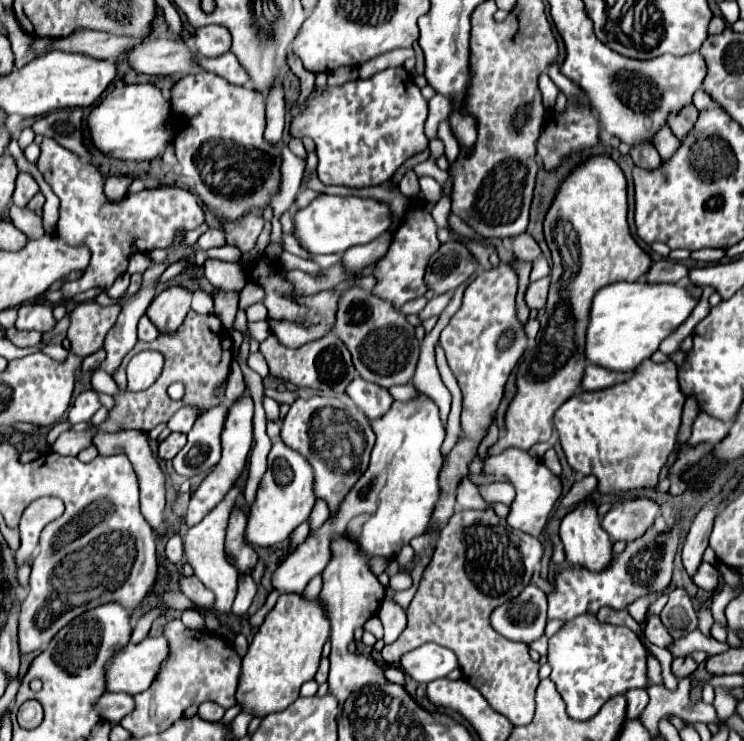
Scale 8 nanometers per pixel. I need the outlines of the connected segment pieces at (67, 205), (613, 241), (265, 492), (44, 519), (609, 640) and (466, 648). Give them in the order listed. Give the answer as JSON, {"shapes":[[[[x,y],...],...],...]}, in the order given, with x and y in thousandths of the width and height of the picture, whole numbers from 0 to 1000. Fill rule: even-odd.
{"shapes":[[[[58,188],[50,225],[71,260],[82,269],[82,296],[77,298],[74,317],[90,331],[114,331],[122,339],[122,352],[109,377],[90,379],[82,389],[87,404],[122,387],[149,387],[152,379],[171,366],[173,344],[192,336],[184,331],[190,323],[195,323],[195,339],[224,336],[224,328],[230,328],[241,306],[251,306],[254,312],[276,298],[276,285],[267,279],[265,266],[238,252],[219,250],[203,258],[192,255],[168,260],[163,271],[147,271],[138,260],[141,236],[120,217],[79,198],[71,188]]],[[[797,209],[765,231],[765,236],[751,247],[746,258],[746,269],[730,298],[730,312],[743,350],[738,404],[733,412],[733,422],[724,428],[727,444],[722,452],[722,468],[716,471],[716,476],[708,476],[703,482],[695,498],[695,530],[679,555],[679,587],[671,590],[668,601],[660,606],[660,614],[668,614],[681,603],[698,603],[708,609],[719,598],[738,595],[743,584],[743,557],[751,547],[757,547],[767,533],[776,530],[789,493],[789,487],[784,484],[784,466],[797,398],[808,387],[829,379],[859,379],[870,368],[870,360],[875,360],[872,344],[853,328],[845,314],[840,236],[835,225],[816,209]]],[[[378,595],[367,598],[359,614],[359,636],[348,649],[343,676],[335,682],[329,727],[343,738],[367,738],[383,730],[394,714],[399,714],[423,682],[421,668],[421,636],[418,628]]],[[[52,671],[47,673],[28,695],[26,717],[28,717],[28,738],[23,744],[23,760],[31,762],[34,752],[47,744],[52,733],[52,722],[63,706],[77,700],[85,692],[85,679],[71,671]]],[[[778,830],[767,838],[759,838],[757,846],[738,862],[738,879],[735,879],[735,895],[741,897],[741,919],[749,924],[757,946],[762,949],[762,962],[770,970],[789,973],[810,954],[816,943],[824,938],[843,935],[853,927],[870,927],[870,876],[859,865],[859,860],[845,846],[805,841],[800,830]]],[[[630,687],[630,690],[612,692],[601,703],[601,709],[593,714],[585,746],[569,771],[569,779],[563,784],[555,811],[547,819],[544,852],[536,857],[536,862],[531,868],[515,873],[517,895],[534,897],[539,884],[566,873],[569,868],[582,865],[593,873],[606,876],[614,884],[617,903],[622,906],[622,916],[628,922],[633,922],[652,941],[652,946],[660,949],[660,954],[668,962],[679,965],[692,978],[714,976],[716,962],[719,962],[719,930],[724,924],[724,911],[722,911],[724,897],[719,897],[719,892],[714,892],[714,887],[708,881],[708,870],[684,865],[676,857],[671,857],[660,846],[657,833],[665,819],[690,808],[711,789],[719,762],[727,757],[727,749],[730,749],[730,735],[724,727],[719,727],[698,714],[684,711],[681,703],[676,698],[668,698],[663,687],[652,687],[652,690]],[[585,787],[595,789],[593,803],[587,803],[582,798]]]]}

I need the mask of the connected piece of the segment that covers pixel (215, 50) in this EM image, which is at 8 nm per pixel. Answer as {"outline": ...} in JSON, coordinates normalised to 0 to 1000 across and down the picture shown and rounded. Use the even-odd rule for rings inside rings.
{"outline":[[[276,34],[262,39],[262,66],[273,77],[294,77],[310,66],[310,45],[297,34]]]}

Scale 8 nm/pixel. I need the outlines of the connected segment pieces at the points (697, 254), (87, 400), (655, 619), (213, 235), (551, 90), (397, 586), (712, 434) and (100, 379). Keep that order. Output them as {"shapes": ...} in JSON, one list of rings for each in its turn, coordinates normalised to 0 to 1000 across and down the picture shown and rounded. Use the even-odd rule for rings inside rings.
{"shapes":[[[[940,336],[940,339],[931,339],[929,347],[934,352],[948,352],[948,355],[966,355],[972,350],[974,339],[972,336]]],[[[114,528],[114,530],[106,530],[90,557],[90,565],[95,571],[101,568],[120,568],[125,563],[125,557],[133,552],[133,541],[130,541],[130,530],[128,528]]],[[[870,830],[870,843],[867,843],[867,860],[872,868],[883,873],[897,873],[905,868],[902,857],[897,857],[897,849],[891,846],[886,830]]],[[[294,306],[294,309],[281,309],[278,314],[273,314],[265,325],[267,336],[284,336],[284,333],[297,333],[302,331],[302,312]]],[[[735,99],[727,101],[724,107],[724,120],[730,126],[730,139],[735,147],[743,147],[746,144],[746,136],[749,136],[749,128],[751,128],[751,117],[738,107]]],[[[536,771],[532,776],[524,779],[523,792],[531,798],[548,795],[554,791],[552,776],[543,771]]],[[[940,557],[931,571],[929,588],[923,598],[927,602],[935,602],[949,596],[962,602],[976,590],[977,583],[978,578],[974,575],[973,570],[948,557]],[[942,560],[945,560],[948,565],[940,565]]],[[[128,498],[122,503],[122,520],[128,528],[136,528],[136,530],[144,530],[144,533],[152,533],[157,528],[155,522],[155,514],[149,511],[147,503],[141,503],[138,498]]]]}

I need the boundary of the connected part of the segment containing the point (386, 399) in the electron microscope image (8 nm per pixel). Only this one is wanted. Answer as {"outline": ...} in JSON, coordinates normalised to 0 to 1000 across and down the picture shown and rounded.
{"outline":[[[477,509],[464,530],[474,538],[474,544],[496,563],[496,565],[504,565],[509,560],[517,560],[520,557],[520,549],[526,549],[528,544],[528,536],[523,533],[520,525],[509,522],[509,520],[501,520],[501,517],[493,517],[491,511],[485,509]]]}

